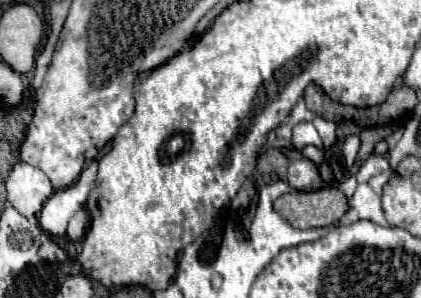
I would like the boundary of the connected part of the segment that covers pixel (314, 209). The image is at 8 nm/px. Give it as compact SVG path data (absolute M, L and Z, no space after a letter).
M337 187L291 191L275 201L275 211L299 229L327 227L349 211L349 199Z

